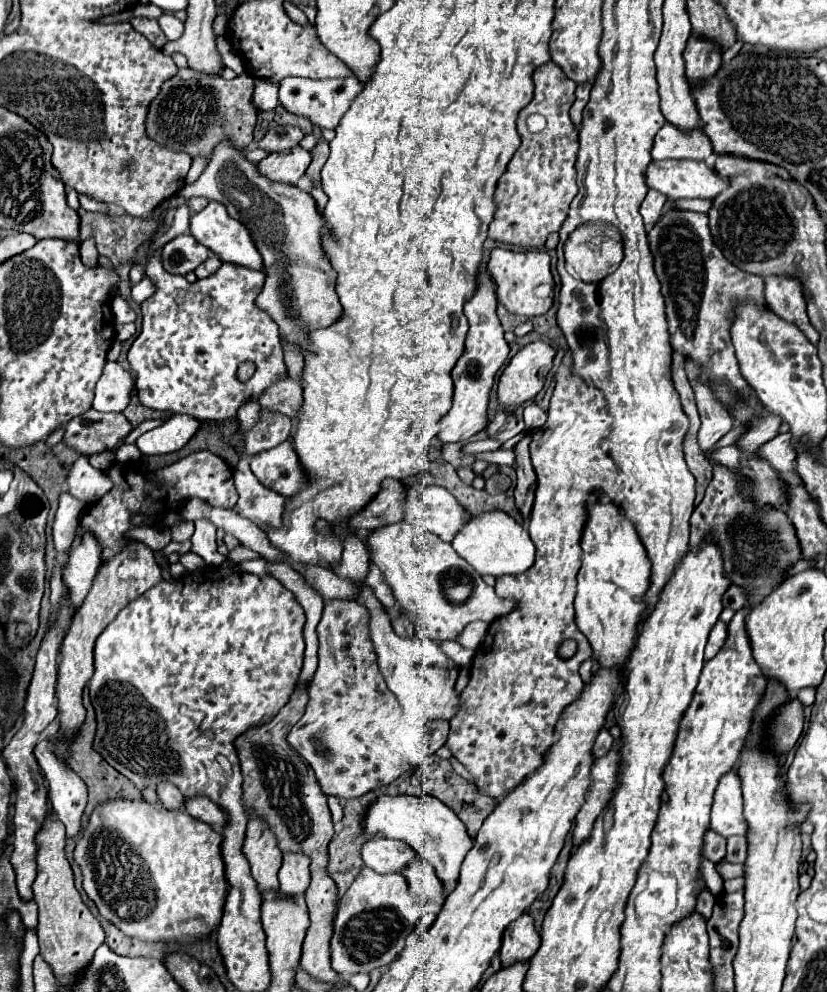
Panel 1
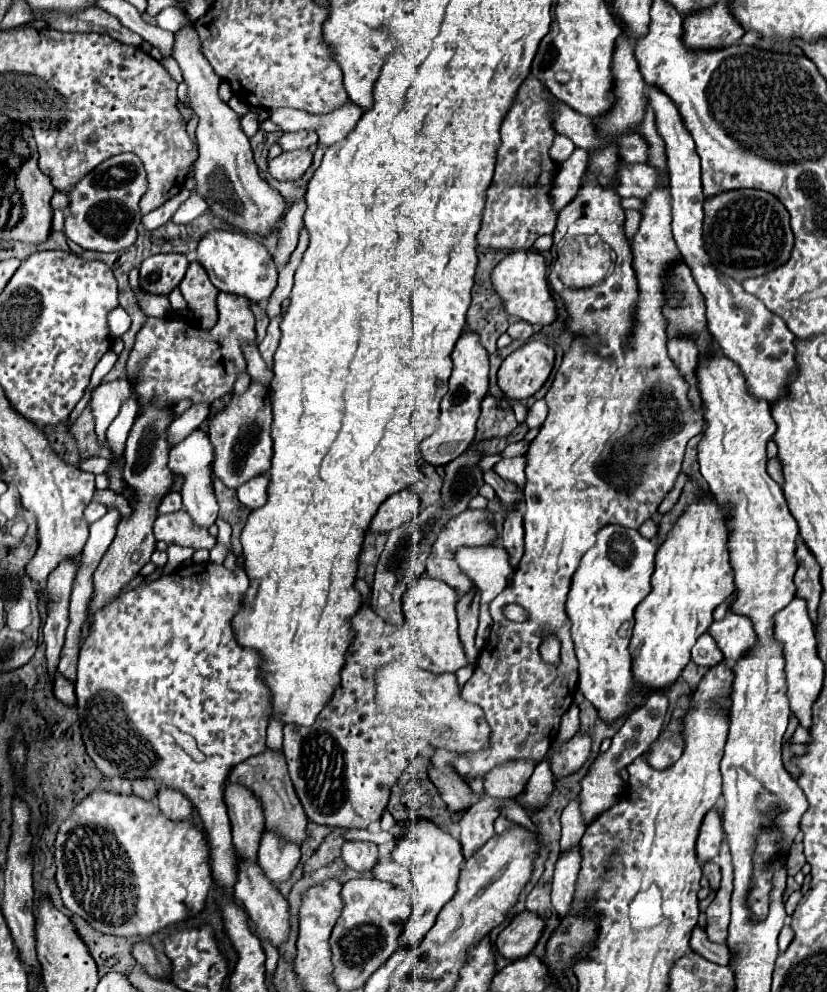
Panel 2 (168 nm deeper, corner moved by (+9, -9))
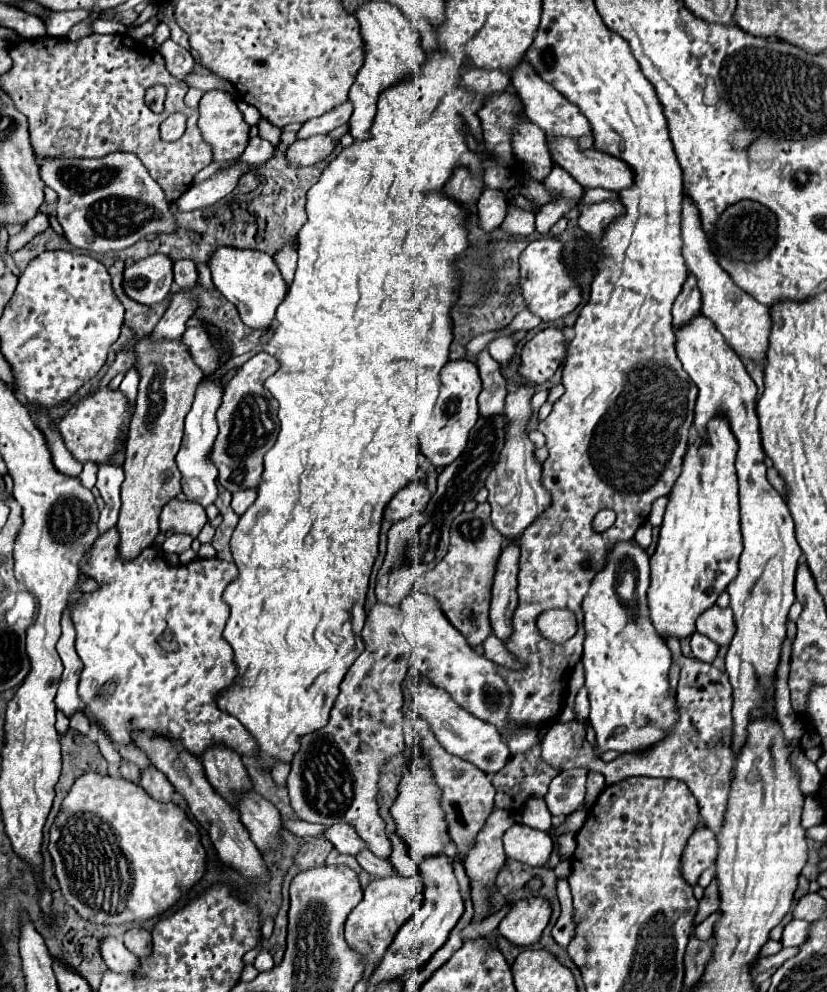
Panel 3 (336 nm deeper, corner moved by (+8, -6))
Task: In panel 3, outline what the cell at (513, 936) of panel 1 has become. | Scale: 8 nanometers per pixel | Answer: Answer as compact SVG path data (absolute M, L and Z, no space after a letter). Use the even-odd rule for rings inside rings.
M541 897L517 901L499 923L499 933L515 945L533 945L541 939L551 917L551 907Z

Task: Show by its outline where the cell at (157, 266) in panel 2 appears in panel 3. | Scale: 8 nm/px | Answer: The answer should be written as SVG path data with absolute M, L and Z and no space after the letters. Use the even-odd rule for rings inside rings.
M151 255L135 261L123 273L125 293L143 305L163 301L173 285L173 261L167 255Z

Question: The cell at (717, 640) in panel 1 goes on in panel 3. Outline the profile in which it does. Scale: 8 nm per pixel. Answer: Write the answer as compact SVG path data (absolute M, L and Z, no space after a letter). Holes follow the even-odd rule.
M693 633L693 637L691 637L691 651L693 651L695 659L699 659L703 663L713 663L713 659L717 657L719 645L713 643L711 639L707 639L701 633Z

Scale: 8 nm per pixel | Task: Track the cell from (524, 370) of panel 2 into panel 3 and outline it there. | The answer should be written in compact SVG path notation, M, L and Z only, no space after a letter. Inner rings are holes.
M547 327L527 341L521 349L519 365L519 375L525 379L525 383L541 385L553 377L565 359L565 343L565 335L555 327Z

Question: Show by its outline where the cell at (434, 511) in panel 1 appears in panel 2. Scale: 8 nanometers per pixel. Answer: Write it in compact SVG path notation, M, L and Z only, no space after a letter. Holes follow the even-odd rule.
M466 510L464 514L452 518L452 522L448 522L444 534L440 534L440 538L436 540L436 546L426 562L426 574L428 578L436 578L446 582L448 586L452 586L458 592L458 598L462 598L466 592L472 590L472 580L460 570L460 566L454 560L454 554L460 546L490 546L494 544L498 532L494 528L494 516L490 510Z

